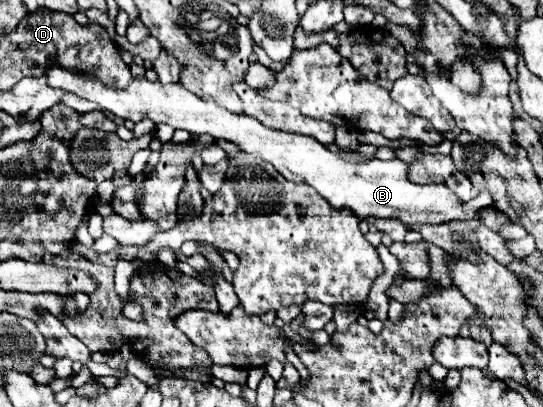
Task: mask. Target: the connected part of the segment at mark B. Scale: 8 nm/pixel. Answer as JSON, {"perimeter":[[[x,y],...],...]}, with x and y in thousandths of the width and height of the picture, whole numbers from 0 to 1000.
{"perimeter":[[[96,157],[85,172],[88,211],[114,216],[133,226],[147,241],[177,251],[184,265],[199,270],[203,280],[225,295],[278,295],[287,310],[313,305],[317,314],[346,319],[350,329],[387,329],[398,344],[420,344],[442,359],[457,378],[475,378],[490,398],[497,398],[527,442],[534,447],[564,447],[571,452],[589,482],[597,482],[615,511],[641,511],[656,526],[667,545],[678,536],[733,536],[748,560],[777,555],[777,550],[814,550],[832,541],[888,541],[895,548],[891,514],[908,504],[908,489],[899,469],[886,472],[877,486],[862,496],[847,496],[840,477],[832,477],[821,457],[796,452],[777,457],[751,442],[751,403],[737,388],[726,393],[685,393],[674,403],[648,403],[634,398],[626,383],[597,364],[586,344],[552,329],[530,329],[505,314],[479,305],[464,285],[427,280],[416,265],[405,265],[398,251],[368,246],[354,236],[354,226],[339,221],[335,206],[291,206],[269,192],[250,192],[232,221],[199,216],[188,201],[162,197],[155,187],[140,187],[107,157]]]}

